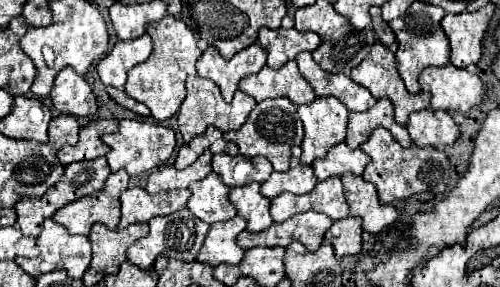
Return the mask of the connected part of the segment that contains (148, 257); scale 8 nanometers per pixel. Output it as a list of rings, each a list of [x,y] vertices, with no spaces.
[[[188,209],[170,213],[166,217],[154,217],[148,225],[150,225],[150,235],[144,239],[138,239],[136,243],[132,243],[128,247],[128,261],[142,267],[142,269],[152,267],[156,257],[160,257],[160,255],[172,257],[172,259],[182,259],[182,261],[194,261],[204,239],[206,239],[206,233],[210,229],[208,223],[194,217]]]

